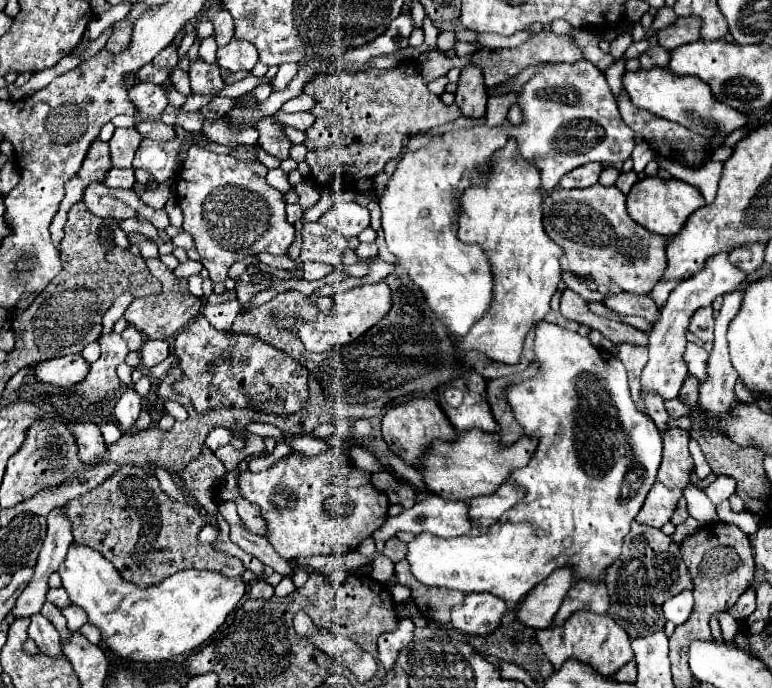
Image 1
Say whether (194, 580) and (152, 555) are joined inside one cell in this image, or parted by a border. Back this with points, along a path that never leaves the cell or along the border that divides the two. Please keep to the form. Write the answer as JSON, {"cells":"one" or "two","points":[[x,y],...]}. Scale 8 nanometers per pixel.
{"cells":"two","points":[[115,567],[125,580],[136,583],[136,585],[143,588],[161,583],[170,575],[175,575],[186,569],[215,571],[223,576],[234,577]]}

